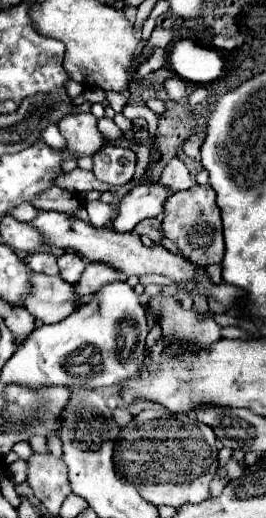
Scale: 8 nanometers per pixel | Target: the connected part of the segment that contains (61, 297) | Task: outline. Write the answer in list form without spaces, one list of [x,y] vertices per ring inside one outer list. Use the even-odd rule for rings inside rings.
[[[31,275],[31,285],[35,285],[25,309],[43,323],[57,323],[79,309],[75,285],[67,283],[59,275]]]

